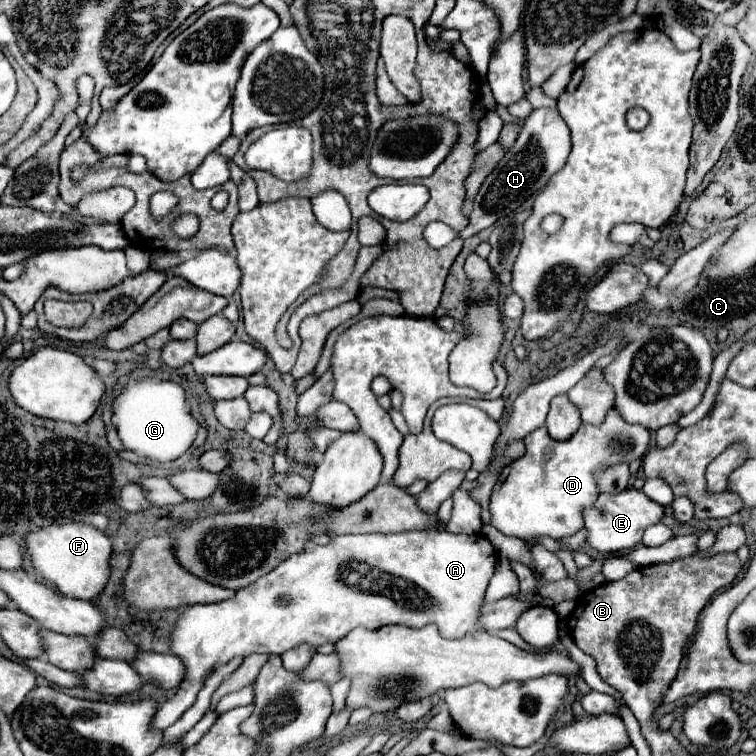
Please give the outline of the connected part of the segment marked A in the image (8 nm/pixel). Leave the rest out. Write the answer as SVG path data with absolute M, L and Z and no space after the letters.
M408 531L408 533L394 533L394 535L338 535L338 537L332 537L332 541L326 545L326 547L314 547L310 551L302 551L302 553L296 553L292 557L288 557L284 563L280 563L274 571L270 571L268 575L264 575L262 579L258 579L256 583L236 591L236 597L234 599L228 599L228 601L220 601L220 603L210 603L210 605L190 605L186 607L178 619L176 619L176 625L174 625L174 631L170 635L170 651L182 659L182 663L186 663L186 675L176 691L176 695L172 699L168 699L156 713L154 717L154 729L158 731L164 731L166 727L174 724L182 713L194 705L196 701L196 695L198 691L202 689L204 685L204 679L220 665L228 663L230 659L234 657L248 657L252 653L274 653L274 655L282 655L284 651L288 649L294 649L302 643L310 643L310 645L324 645L326 641L338 641L342 639L342 635L348 635L352 629L356 627L366 627L366 629L378 629L378 627L384 627L384 625L408 625L408 627L426 627L426 625L438 625L438 629L442 631L442 635L450 637L450 639L456 639L456 637L464 637L466 633L470 631L476 631L478 629L478 615L480 615L480 605L482 605L482 599L484 599L484 591L488 587L488 581L494 573L494 565L496 565L496 549L492 547L492 543L484 537L484 535L454 535L454 533L446 533L446 531Z

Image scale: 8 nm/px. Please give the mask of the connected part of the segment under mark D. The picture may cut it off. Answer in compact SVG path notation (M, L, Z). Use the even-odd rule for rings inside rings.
M610 409L602 425L594 427L590 423L582 423L580 429L566 441L550 439L546 427L540 427L538 431L532 431L524 443L524 457L504 467L500 481L494 485L490 497L492 525L504 535L520 539L536 535L560 539L574 535L584 527L582 511L600 495L594 471L642 459L652 443L652 433L646 427L626 423L618 411Z

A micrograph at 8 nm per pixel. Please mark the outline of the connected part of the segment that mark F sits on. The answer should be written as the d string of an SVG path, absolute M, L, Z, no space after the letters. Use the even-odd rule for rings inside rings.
M76 521L64 525L48 525L28 533L24 543L34 569L38 569L44 579L52 581L60 593L88 601L104 589L110 575L108 559L112 553L112 543L96 527Z

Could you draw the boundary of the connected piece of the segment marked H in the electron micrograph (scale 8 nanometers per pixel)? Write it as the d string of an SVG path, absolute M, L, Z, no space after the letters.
M550 107L534 109L530 119L524 121L524 127L522 127L514 147L510 147L506 151L506 155L502 157L498 167L482 183L480 193L476 195L476 201L474 201L474 211L470 215L470 223L464 231L455 233L442 222L431 222L423 231L425 240L432 248L438 249L455 238L468 239L468 237L476 235L478 231L494 225L496 219L516 211L526 199L540 193L546 187L548 179L564 167L568 153L570 153L570 129L568 129L566 121L562 119L562 115L558 113L558 109L550 109Z

